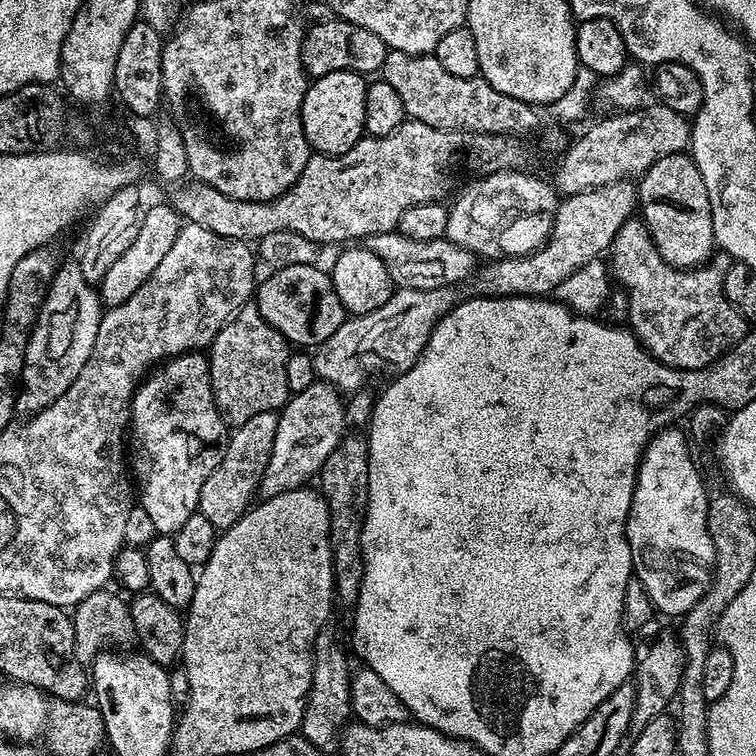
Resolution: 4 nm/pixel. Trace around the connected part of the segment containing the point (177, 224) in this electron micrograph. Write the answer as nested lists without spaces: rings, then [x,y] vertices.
[[[168,202],[156,204],[149,212],[147,209],[141,215],[140,229],[136,237],[127,244],[126,254],[122,254],[122,258],[118,258],[118,262],[114,262],[110,270],[106,270],[99,282],[100,302],[105,309],[117,308],[119,304],[126,302],[126,298],[130,298],[130,294],[134,294],[134,290],[141,288],[146,278],[150,278],[150,274],[158,270],[158,262],[162,262],[162,258],[170,251],[170,246],[174,238],[178,238],[181,227],[180,213]]]

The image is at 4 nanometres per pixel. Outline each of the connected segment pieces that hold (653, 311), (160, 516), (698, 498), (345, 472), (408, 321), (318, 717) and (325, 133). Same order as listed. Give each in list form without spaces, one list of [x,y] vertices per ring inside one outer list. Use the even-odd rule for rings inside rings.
[[[630,218],[614,234],[610,247],[611,256],[611,275],[629,300],[627,323],[653,360],[660,360],[672,368],[704,368],[724,355],[749,331],[748,321],[742,318],[742,314],[738,314],[738,310],[734,310],[734,306],[730,306],[726,298],[723,271],[719,267],[710,268],[711,266],[675,268],[674,265],[668,265],[655,248],[642,219]]]
[[[203,351],[184,352],[180,356],[174,356],[163,361],[162,366],[157,367],[137,387],[135,394],[132,396],[132,411],[130,413],[130,472],[134,477],[135,487],[138,489],[139,507],[144,508],[146,514],[154,521],[154,530],[157,534],[175,534],[178,530],[182,530],[186,518],[190,518],[190,514],[194,514],[199,509],[202,486],[206,486],[206,478],[210,478],[210,474],[214,474],[218,462],[222,462],[222,454],[224,453],[224,447],[228,444],[229,435],[230,428],[226,423],[226,417],[216,406],[216,399],[212,393],[212,383],[210,382],[208,357]]]
[[[676,426],[663,428],[646,446],[644,457],[640,459],[640,468],[636,471],[634,498],[630,502],[626,534],[632,555],[632,571],[635,579],[642,582],[646,594],[650,594],[653,609],[657,613],[665,612],[668,616],[682,618],[711,586],[716,555],[708,529],[710,492],[709,489],[704,489],[704,480],[692,461],[692,452],[688,449],[689,441],[685,433],[680,433],[678,429]]]
[[[350,436],[341,439],[318,473],[320,493],[330,514],[334,596],[339,607],[341,604],[347,610],[355,609],[362,588],[364,560],[360,540],[365,514],[370,506],[371,485],[371,455],[367,441],[363,437]]]
[[[445,286],[442,288],[434,288],[430,290],[420,290],[418,288],[396,288],[393,291],[390,299],[387,300],[385,304],[382,306],[378,306],[378,310],[374,310],[373,312],[367,312],[366,314],[362,314],[361,316],[352,316],[351,318],[345,319],[345,322],[342,326],[338,326],[338,330],[334,330],[334,334],[330,334],[330,338],[326,338],[326,342],[320,345],[319,348],[315,349],[314,359],[316,362],[316,375],[319,377],[323,383],[332,385],[333,388],[339,390],[344,394],[351,394],[356,389],[363,389],[365,385],[368,383],[368,374],[370,372],[370,368],[368,366],[368,356],[373,356],[376,360],[381,360],[384,364],[393,364],[396,367],[396,370],[403,370],[405,368],[412,367],[413,364],[416,363],[416,359],[425,352],[424,347],[426,346],[426,342],[429,337],[432,336],[432,330],[434,326],[440,321],[442,317],[449,312],[452,308],[456,307],[458,303],[458,295],[456,296],[457,289],[452,286]]]
[[[331,630],[320,632],[312,649],[312,689],[308,691],[306,710],[302,714],[298,732],[321,754],[328,754],[331,748],[337,747],[340,733],[344,731],[352,716],[349,683],[348,660],[340,653],[335,634]]]
[[[346,70],[315,77],[309,83],[300,111],[309,149],[325,156],[341,156],[362,139],[365,135],[367,89],[368,84],[361,73]]]

